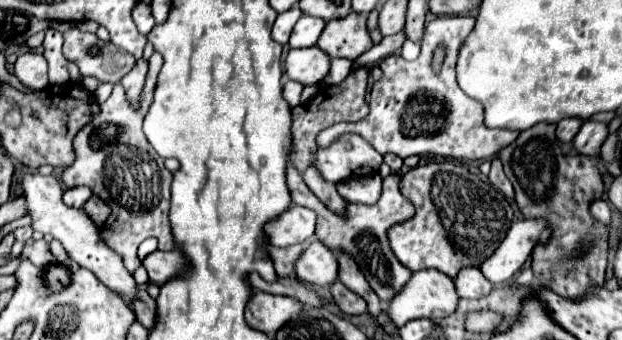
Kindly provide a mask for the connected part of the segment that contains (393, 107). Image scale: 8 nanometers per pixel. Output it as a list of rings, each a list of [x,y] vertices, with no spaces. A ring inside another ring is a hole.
[[[473,16],[436,17],[432,20],[425,26],[421,54],[415,62],[405,62],[399,54],[391,54],[381,62],[383,78],[371,88],[369,114],[359,122],[333,124],[331,128],[319,132],[317,146],[329,146],[345,132],[357,132],[377,152],[393,152],[401,158],[411,154],[433,154],[457,160],[485,160],[493,158],[501,148],[509,146],[517,138],[517,132],[487,128],[483,122],[483,104],[469,98],[455,80],[457,52],[473,26]],[[437,46],[445,48],[445,60],[439,72],[435,72],[431,66],[431,58]]]

